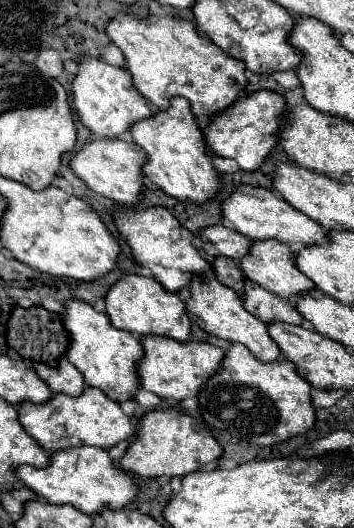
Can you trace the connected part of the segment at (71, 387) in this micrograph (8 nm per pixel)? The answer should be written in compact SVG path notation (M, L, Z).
M63 356L57 366L47 366L37 362L35 364L37 376L53 390L69 396L79 396L83 390L83 376L81 372Z

